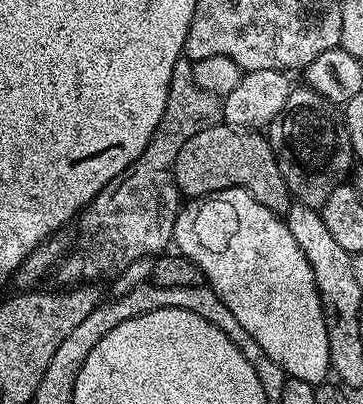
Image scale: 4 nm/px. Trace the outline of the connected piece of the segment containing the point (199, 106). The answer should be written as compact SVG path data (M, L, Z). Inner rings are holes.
M180 59L173 67L173 79L165 103L165 115L161 115L161 123L157 123L157 131L153 131L145 151L141 151L139 158L129 163L129 167L125 167L121 175L114 177L91 200L90 205L78 218L79 250L76 251L71 265L75 268L79 279L87 283L98 282L100 280L98 277L113 279L118 273L125 271L129 263L142 257L155 257L162 254L172 244L175 235L175 220L181 208L181 194L175 182L177 151L181 151L183 144L193 135L197 135L197 131L205 131L222 121L223 103L220 97L202 89L195 80L194 64L186 59Z

